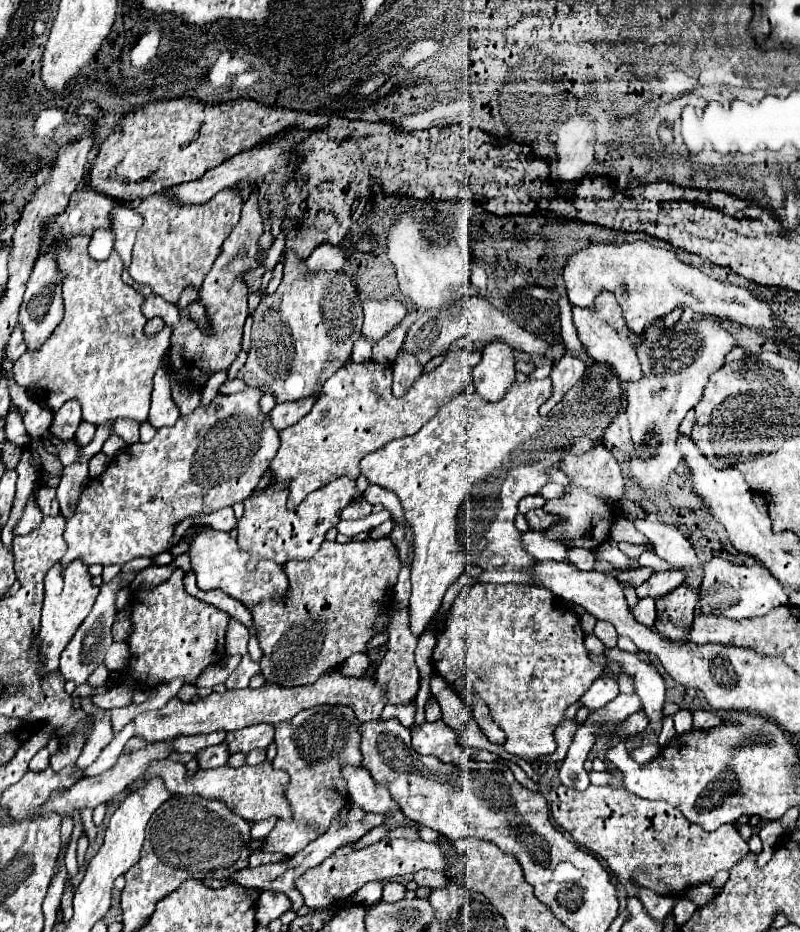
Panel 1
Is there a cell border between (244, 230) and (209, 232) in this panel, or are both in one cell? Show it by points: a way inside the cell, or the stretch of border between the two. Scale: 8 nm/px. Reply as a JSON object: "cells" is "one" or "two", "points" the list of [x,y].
{"cells":"two","points":[[198,289],[200,289],[204,278],[212,269],[216,258],[220,255],[226,238],[228,238],[234,226],[240,221],[243,203]]}

